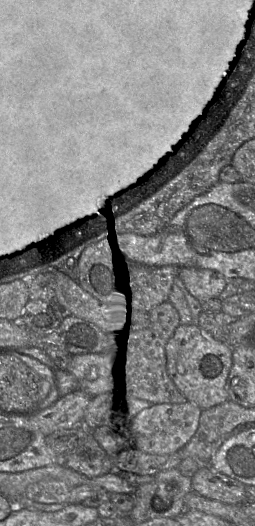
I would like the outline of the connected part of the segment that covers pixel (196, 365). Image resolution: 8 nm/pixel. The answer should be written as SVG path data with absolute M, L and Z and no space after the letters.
M180 324L166 344L167 372L187 401L205 410L229 399L227 379L232 348L201 330L198 324Z

